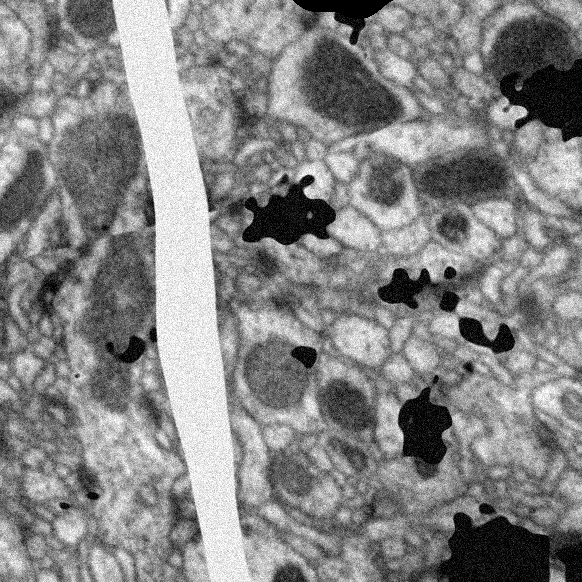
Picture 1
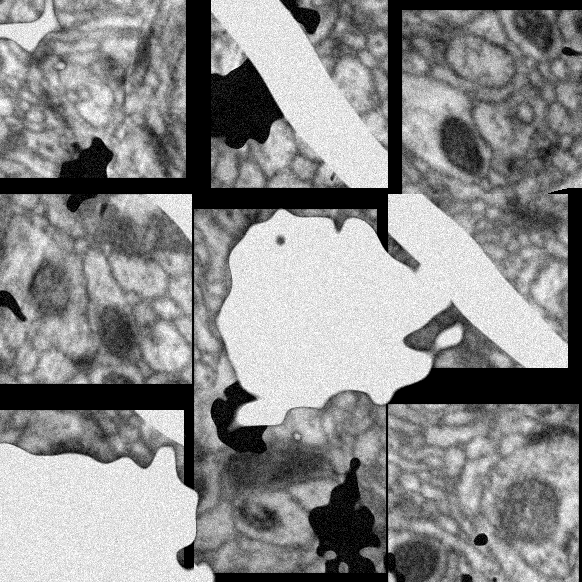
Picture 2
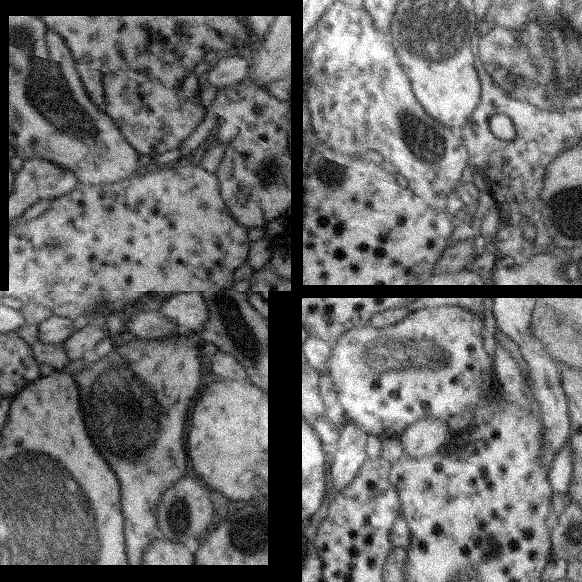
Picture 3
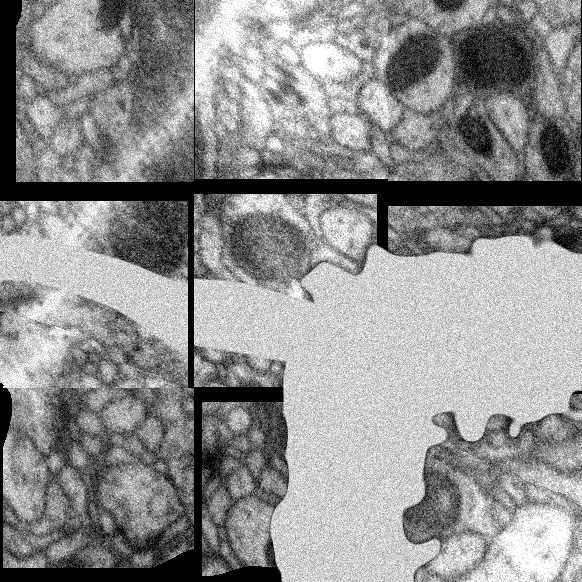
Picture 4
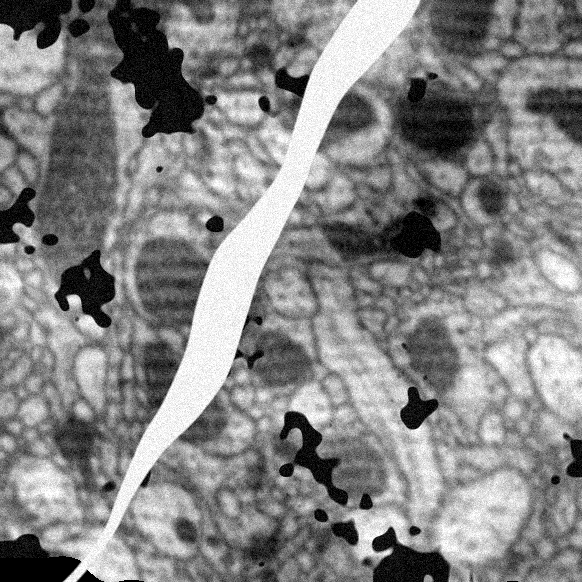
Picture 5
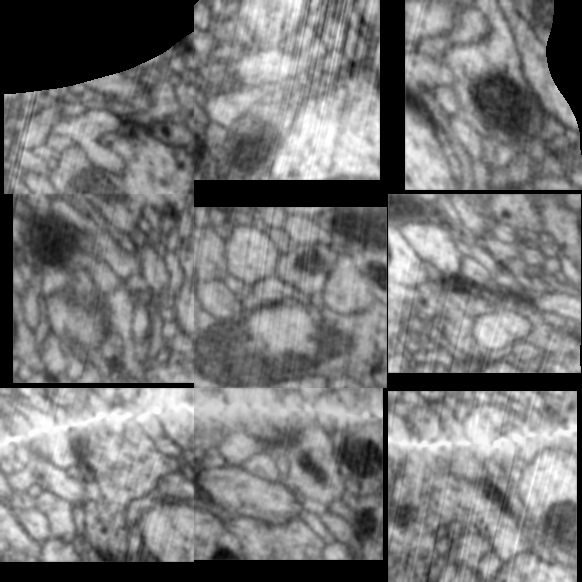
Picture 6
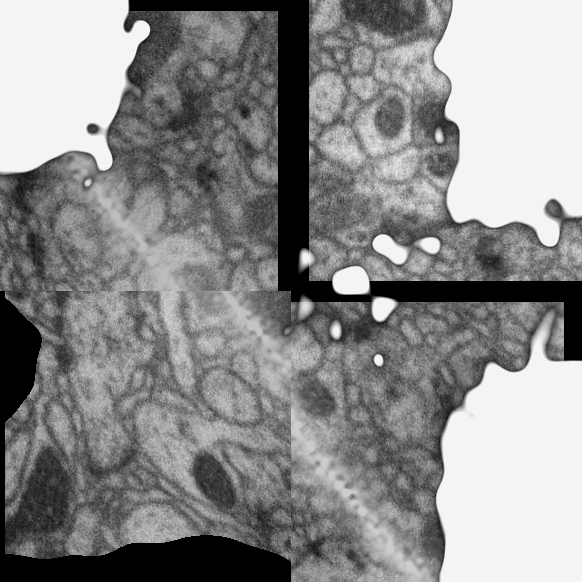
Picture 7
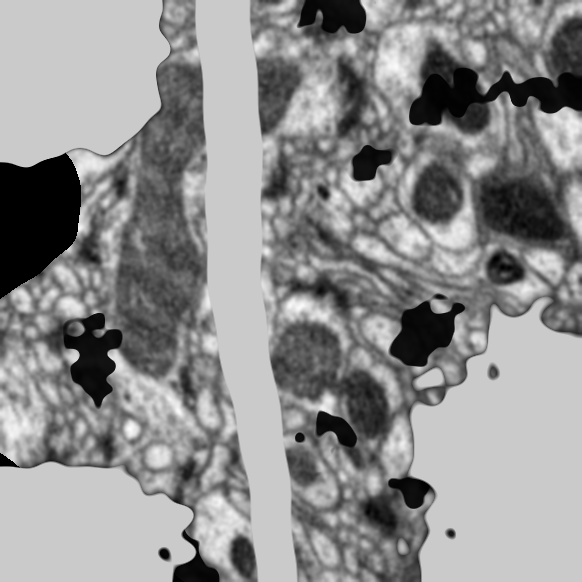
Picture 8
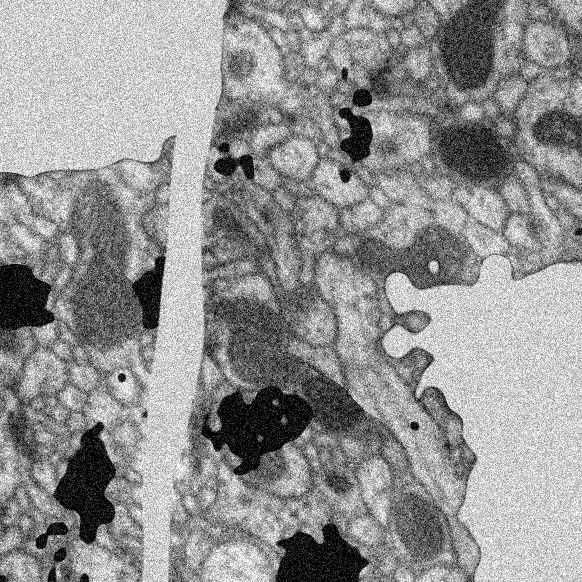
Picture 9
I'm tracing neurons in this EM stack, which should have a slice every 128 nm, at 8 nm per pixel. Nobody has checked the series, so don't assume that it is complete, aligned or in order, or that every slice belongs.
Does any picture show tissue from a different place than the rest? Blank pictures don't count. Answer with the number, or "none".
3

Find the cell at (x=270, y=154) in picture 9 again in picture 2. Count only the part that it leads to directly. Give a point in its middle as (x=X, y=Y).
(x=351, y=86)

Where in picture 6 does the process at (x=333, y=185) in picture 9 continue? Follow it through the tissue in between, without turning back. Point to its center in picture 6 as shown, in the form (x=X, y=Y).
(x=271, y=290)

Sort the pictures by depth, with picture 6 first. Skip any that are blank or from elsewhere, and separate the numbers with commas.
6, 2, 7, 1, 8, 4, 5, 9

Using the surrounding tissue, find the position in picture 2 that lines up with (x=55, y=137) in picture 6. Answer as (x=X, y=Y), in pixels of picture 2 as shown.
(x=489, y=451)

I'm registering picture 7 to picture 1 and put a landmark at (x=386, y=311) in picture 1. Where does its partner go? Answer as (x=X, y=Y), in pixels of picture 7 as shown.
(x=351, y=231)

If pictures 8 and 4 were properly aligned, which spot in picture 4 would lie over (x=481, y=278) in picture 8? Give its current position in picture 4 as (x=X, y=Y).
(x=450, y=148)

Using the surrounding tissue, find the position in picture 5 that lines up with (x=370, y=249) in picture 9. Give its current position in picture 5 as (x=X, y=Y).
(x=339, y=229)

